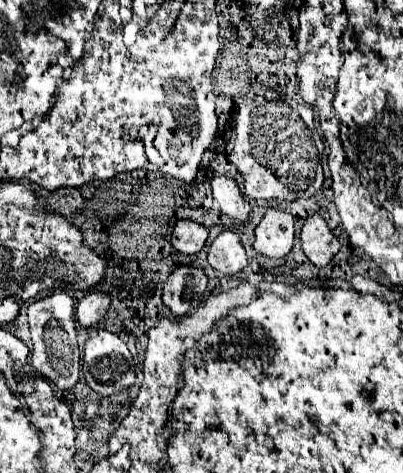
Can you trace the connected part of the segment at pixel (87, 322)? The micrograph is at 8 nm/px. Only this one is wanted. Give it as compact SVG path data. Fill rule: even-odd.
M91 291L75 307L75 321L83 329L89 329L105 317L107 309L109 309L109 297L101 291Z

